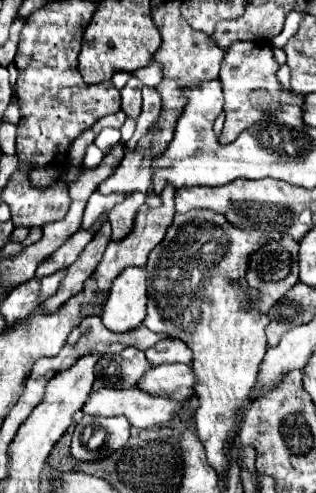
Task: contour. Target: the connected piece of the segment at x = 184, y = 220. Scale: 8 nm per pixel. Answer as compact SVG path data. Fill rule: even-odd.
M191 210L187 214L175 214L167 238L149 254L149 262L145 266L149 304L143 324L153 332L165 332L173 338L181 338L193 350L195 396L199 398L199 408L195 412L197 434L205 446L209 464L217 470L219 476L223 474L221 464L225 458L237 458L237 462L241 464L237 444L227 450L227 442L235 434L235 428L239 428L237 412L249 408L251 404L249 394L267 350L265 328L269 324L269 316L251 306L251 302L259 298L259 292L255 288L249 288L243 276L247 272L249 258L273 240L281 240L281 234L245 230L233 226L223 214L211 210Z

